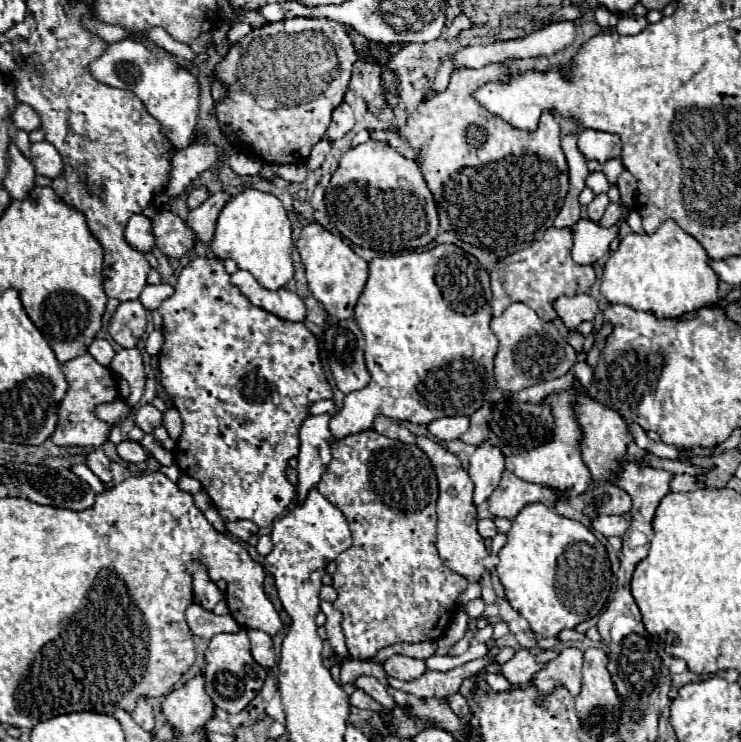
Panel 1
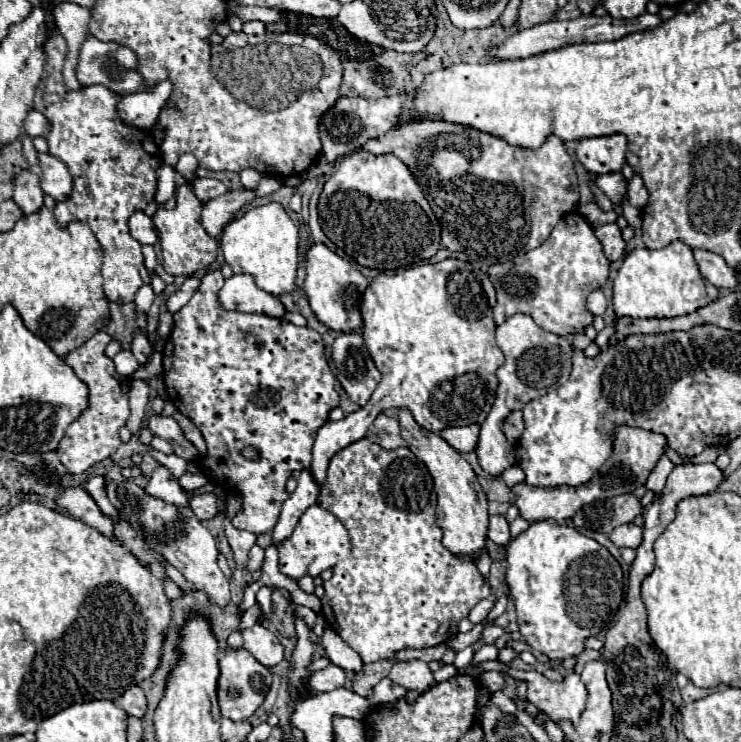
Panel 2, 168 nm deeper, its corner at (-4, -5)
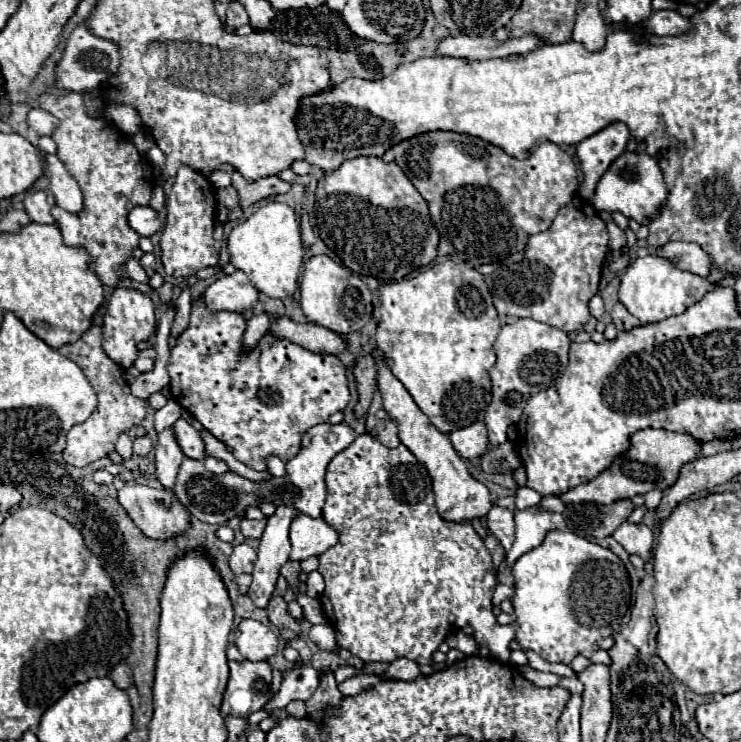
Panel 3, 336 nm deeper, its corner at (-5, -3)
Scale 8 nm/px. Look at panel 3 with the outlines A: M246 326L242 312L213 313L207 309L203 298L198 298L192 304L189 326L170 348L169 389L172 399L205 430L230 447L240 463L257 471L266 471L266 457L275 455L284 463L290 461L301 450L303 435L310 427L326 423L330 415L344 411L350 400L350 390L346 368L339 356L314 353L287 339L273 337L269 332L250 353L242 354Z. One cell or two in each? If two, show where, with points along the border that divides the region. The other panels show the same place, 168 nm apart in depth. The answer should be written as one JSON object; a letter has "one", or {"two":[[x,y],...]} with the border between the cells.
{"A":"one"}

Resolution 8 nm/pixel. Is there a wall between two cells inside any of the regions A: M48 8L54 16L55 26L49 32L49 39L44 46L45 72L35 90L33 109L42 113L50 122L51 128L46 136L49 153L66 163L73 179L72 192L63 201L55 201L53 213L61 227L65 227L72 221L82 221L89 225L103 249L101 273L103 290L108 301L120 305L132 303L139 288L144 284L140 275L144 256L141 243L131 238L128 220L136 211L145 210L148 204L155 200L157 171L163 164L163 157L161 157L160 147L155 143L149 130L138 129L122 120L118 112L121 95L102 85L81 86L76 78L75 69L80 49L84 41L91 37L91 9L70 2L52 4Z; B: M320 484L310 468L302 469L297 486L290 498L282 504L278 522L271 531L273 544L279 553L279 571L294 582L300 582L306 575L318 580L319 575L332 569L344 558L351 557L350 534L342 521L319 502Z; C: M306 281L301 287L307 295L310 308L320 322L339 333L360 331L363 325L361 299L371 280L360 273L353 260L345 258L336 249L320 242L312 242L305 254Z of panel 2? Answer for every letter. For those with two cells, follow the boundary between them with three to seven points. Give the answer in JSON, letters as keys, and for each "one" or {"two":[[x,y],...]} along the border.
{"A":{"two":[[55,26],[68,49],[63,62],[63,80],[69,88],[81,88]]},"B":{"two":[[318,502],[316,501],[312,504],[299,517],[293,531],[277,545]]},"C":"one"}

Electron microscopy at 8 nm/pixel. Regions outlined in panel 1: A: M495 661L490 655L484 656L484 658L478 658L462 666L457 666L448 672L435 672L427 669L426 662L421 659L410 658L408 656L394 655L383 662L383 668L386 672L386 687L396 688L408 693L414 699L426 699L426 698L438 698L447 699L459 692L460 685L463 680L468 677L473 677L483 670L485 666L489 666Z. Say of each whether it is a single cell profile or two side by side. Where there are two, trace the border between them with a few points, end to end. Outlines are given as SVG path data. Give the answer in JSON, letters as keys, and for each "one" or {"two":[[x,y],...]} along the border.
{"A":{"two":[[426,668],[418,677],[413,679],[404,680],[391,675],[387,676]]}}

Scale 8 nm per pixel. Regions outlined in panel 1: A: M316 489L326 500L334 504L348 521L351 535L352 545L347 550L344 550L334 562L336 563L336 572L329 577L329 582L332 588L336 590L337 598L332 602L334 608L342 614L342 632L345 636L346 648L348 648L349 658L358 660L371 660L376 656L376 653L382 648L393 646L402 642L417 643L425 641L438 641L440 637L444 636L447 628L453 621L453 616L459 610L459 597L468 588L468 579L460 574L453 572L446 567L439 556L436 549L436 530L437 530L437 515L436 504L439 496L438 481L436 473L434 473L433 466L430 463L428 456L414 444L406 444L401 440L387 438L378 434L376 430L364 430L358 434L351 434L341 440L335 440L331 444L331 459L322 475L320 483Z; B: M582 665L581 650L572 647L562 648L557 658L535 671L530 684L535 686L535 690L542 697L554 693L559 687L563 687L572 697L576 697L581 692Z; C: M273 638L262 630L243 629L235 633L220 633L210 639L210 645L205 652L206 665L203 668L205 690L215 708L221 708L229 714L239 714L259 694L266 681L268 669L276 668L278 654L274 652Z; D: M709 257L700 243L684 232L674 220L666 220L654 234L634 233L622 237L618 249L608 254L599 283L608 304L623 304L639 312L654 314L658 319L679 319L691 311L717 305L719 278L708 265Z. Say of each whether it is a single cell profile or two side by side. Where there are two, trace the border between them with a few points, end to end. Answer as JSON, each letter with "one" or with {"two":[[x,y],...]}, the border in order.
{"A":"one","B":"one","C":{"two":[[247,629],[245,634],[249,640],[250,653],[267,670]]},"D":"one"}

